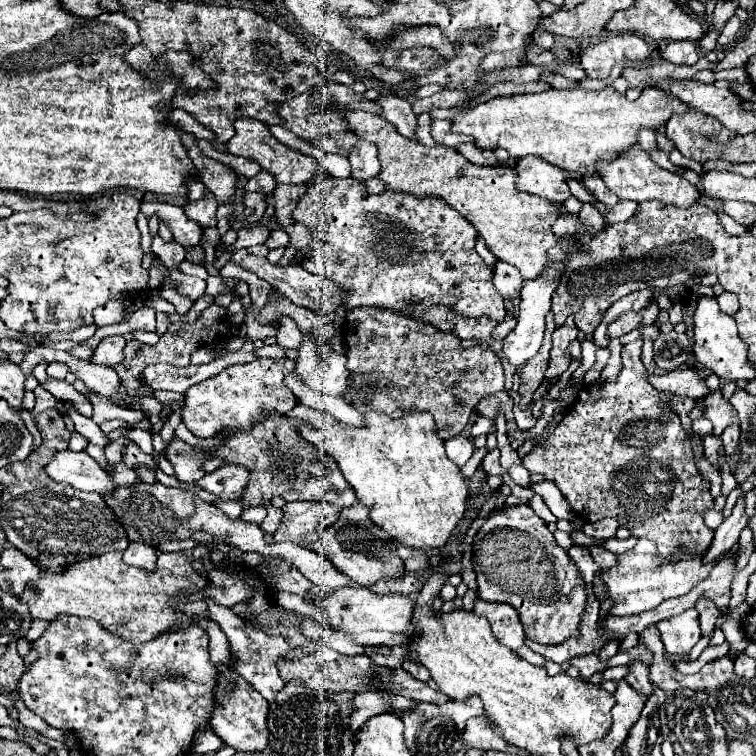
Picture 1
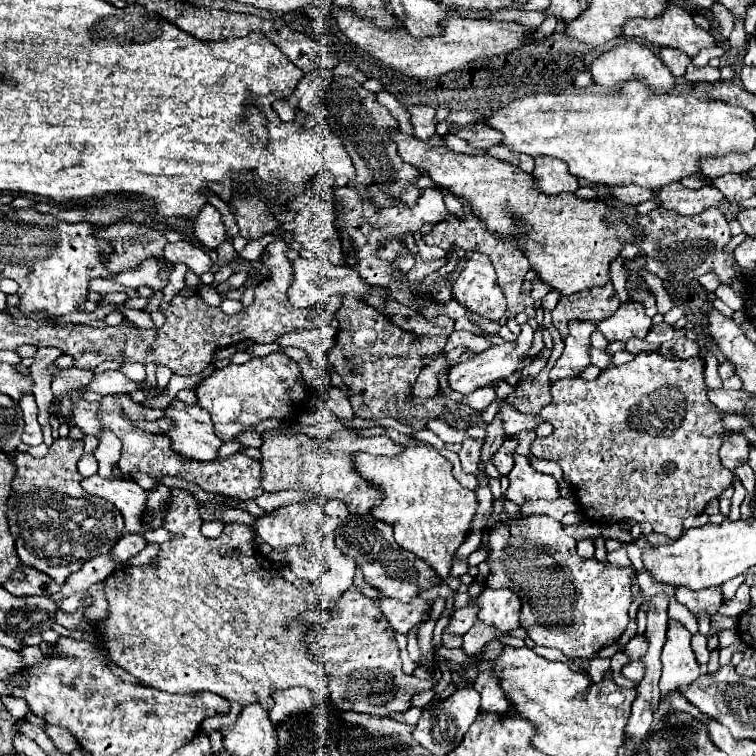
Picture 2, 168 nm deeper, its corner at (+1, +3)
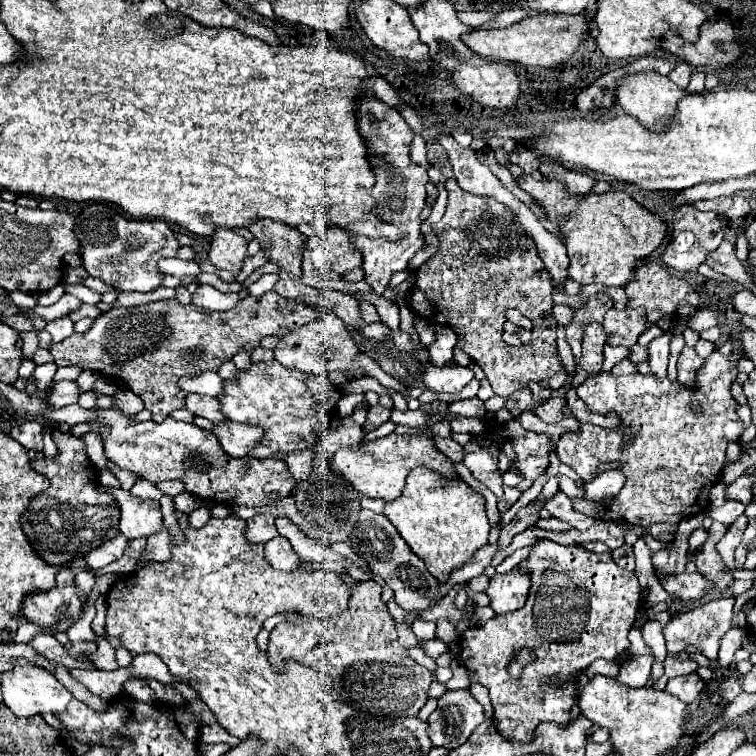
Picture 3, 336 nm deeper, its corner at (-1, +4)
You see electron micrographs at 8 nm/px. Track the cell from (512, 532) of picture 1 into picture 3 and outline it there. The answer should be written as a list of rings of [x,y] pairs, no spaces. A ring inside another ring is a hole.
[[[539,541],[535,543],[529,559],[521,565],[529,569],[533,583],[525,607],[507,615],[495,615],[491,623],[481,627],[469,627],[459,639],[459,659],[463,661],[469,679],[489,689],[491,703],[495,707],[493,721],[503,739],[531,743],[533,731],[539,723],[549,721],[559,723],[559,727],[567,727],[567,723],[571,723],[577,695],[575,681],[581,671],[585,671],[595,659],[619,663],[629,657],[631,643],[627,633],[641,609],[641,585],[635,573],[621,569],[611,559],[611,553],[597,555],[581,545],[563,547],[553,541]],[[521,649],[531,649],[535,653],[535,661],[533,665],[525,665],[519,677],[511,677],[507,667]]]

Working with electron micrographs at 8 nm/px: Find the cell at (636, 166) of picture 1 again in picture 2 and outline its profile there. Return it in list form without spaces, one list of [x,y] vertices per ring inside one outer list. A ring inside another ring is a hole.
[[[673,182],[667,184],[665,188],[657,188],[653,198],[659,200],[661,208],[689,216],[689,214],[699,214],[709,206],[719,206],[723,202],[723,192],[713,186],[689,190],[681,182]]]

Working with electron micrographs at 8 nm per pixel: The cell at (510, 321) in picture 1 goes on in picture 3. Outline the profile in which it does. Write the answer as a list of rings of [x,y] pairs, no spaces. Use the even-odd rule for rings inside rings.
[[[381,405],[371,407],[369,413],[367,413],[367,421],[365,421],[365,425],[363,425],[363,431],[365,431],[365,433],[375,431],[381,423],[389,421],[389,413],[391,413],[391,409],[385,409],[385,407],[381,407]]]

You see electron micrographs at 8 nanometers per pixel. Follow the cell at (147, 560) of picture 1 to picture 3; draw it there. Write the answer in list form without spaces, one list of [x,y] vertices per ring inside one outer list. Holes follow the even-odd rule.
[[[117,535],[113,539],[107,539],[107,543],[101,543],[99,547],[95,547],[95,551],[89,551],[87,555],[83,555],[83,559],[89,567],[101,569],[101,567],[117,561],[123,555],[125,547],[127,547],[127,537]]]

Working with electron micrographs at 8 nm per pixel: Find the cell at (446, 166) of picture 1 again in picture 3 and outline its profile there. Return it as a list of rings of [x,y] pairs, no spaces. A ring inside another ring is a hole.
[[[529,175],[519,181],[519,187],[535,195],[535,201],[547,209],[551,221],[559,221],[559,231],[563,233],[563,243],[571,259],[569,279],[581,285],[603,283],[607,287],[625,287],[635,279],[639,261],[647,259],[667,235],[665,221],[641,207],[625,191],[577,195],[567,191],[559,181],[537,181]]]

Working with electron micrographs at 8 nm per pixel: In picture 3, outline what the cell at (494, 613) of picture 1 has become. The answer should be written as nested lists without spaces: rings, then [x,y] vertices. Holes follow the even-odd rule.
[[[517,565],[503,575],[495,573],[491,577],[485,593],[491,597],[493,611],[497,615],[503,615],[503,613],[517,611],[525,605],[527,595],[529,595],[529,587],[531,587],[529,571]]]

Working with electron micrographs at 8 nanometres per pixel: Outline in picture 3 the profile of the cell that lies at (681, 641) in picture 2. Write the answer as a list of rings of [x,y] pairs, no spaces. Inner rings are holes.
[[[691,673],[691,675],[685,675],[685,677],[677,677],[677,679],[671,679],[665,687],[667,693],[679,697],[683,703],[693,703],[697,699],[697,695],[703,691],[703,681]]]

